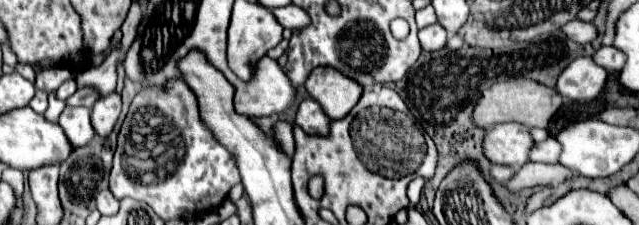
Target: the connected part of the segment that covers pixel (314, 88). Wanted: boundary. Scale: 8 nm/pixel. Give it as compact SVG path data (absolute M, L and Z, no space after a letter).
M315 67L307 81L307 93L321 105L329 119L345 117L361 97L361 85L331 67Z

